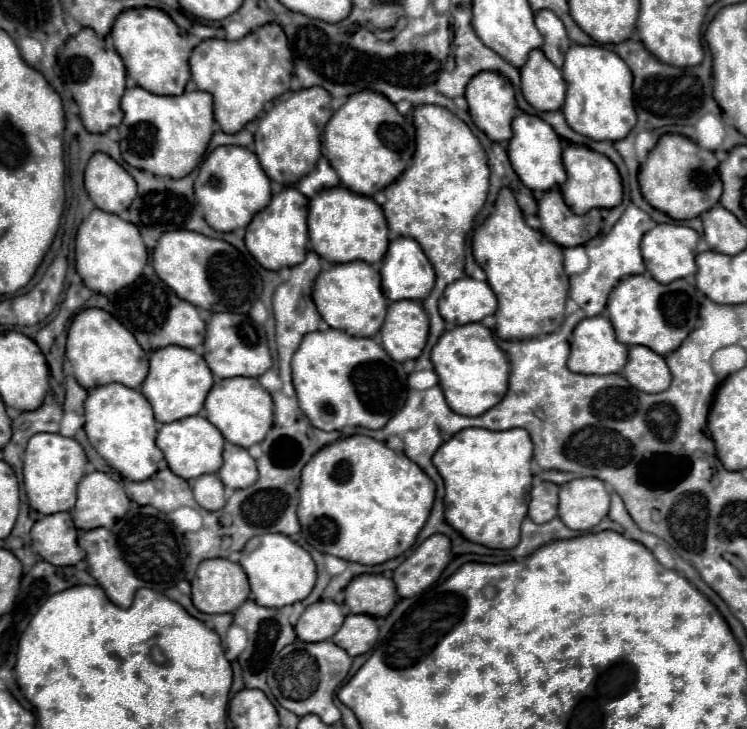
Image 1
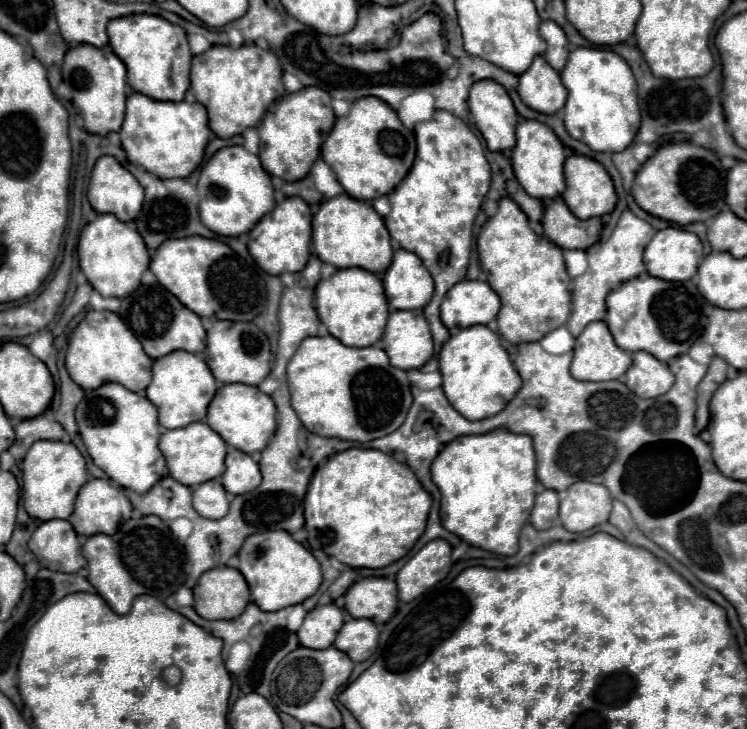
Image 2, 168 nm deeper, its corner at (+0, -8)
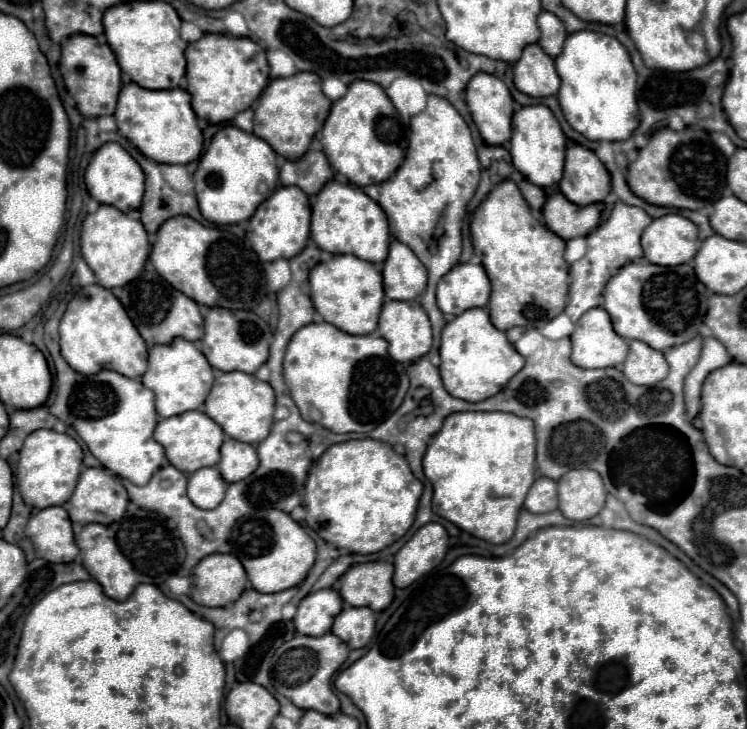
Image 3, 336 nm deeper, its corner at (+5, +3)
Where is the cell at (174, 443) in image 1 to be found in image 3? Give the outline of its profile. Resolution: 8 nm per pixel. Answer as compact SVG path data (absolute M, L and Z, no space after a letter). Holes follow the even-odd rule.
M187 411L175 417L161 419L155 429L155 441L159 441L165 447L165 455L169 463L183 473L193 473L201 467L213 467L219 461L219 449L223 443L223 429L207 417L203 411Z

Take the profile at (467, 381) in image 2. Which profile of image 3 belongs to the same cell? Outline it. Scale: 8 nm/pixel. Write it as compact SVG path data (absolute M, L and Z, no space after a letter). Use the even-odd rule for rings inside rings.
M485 307L467 309L445 325L441 333L439 355L439 371L445 389L453 397L461 397L465 401L483 401L497 395L507 385L507 381L521 371L525 363L517 349L507 341L505 331L493 327Z

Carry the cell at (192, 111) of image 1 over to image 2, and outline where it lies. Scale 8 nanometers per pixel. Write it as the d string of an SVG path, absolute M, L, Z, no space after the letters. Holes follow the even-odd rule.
M138 92L130 94L126 100L126 118L120 128L120 140L122 148L126 152L128 162L142 166L144 170L152 172L158 178L186 178L194 172L194 168L202 162L204 158L204 148L210 138L210 128L208 128L208 116L206 108L198 102L158 102L150 100L148 96L142 96Z

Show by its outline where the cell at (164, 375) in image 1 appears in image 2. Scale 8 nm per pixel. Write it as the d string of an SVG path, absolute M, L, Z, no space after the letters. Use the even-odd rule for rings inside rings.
M172 352L164 358L154 360L152 366L152 382L146 388L148 400L158 408L160 426L172 430L182 428L192 422L200 422L206 418L206 408L216 392L216 380L206 366L206 362L190 352Z

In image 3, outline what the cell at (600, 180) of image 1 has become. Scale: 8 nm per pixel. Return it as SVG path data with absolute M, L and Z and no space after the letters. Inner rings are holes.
M571 145L567 147L559 189L575 205L601 203L611 191L611 175L591 149Z

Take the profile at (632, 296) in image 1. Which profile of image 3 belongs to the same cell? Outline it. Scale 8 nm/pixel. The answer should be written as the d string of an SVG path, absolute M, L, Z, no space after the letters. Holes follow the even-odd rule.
M647 261L629 263L613 275L605 287L605 311L611 315L615 333L623 339L639 339L657 351L687 343L697 337L701 325L701 295L705 287L699 283L689 263L677 267L661 267Z

